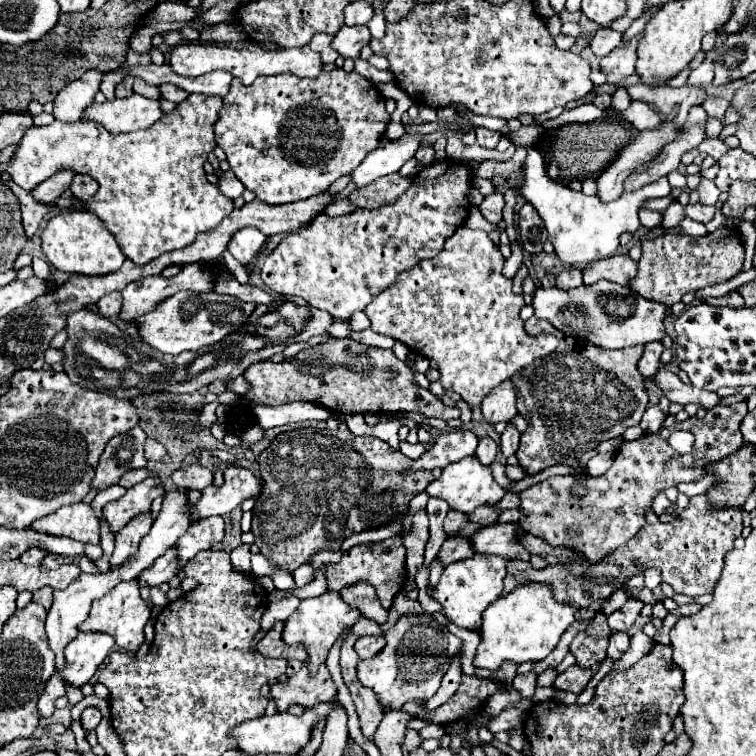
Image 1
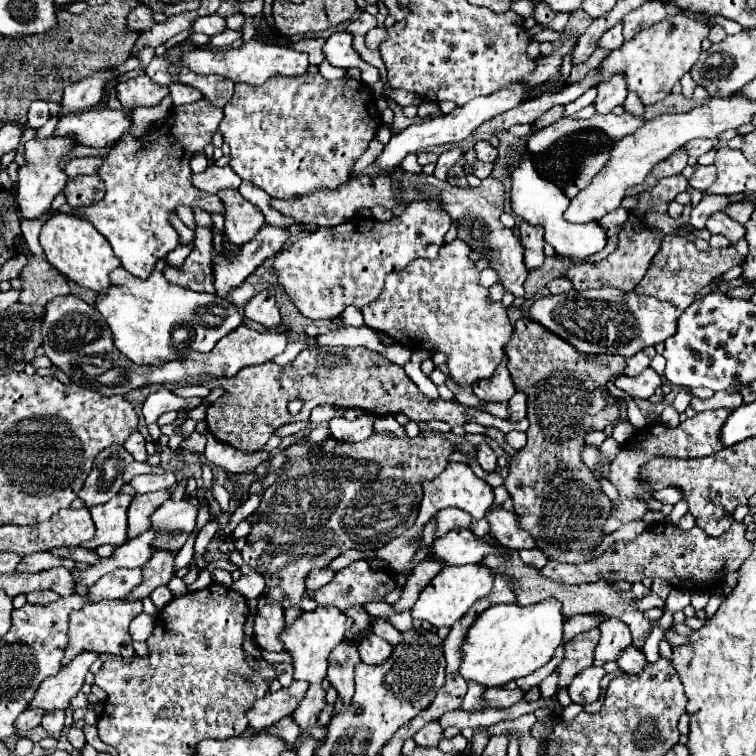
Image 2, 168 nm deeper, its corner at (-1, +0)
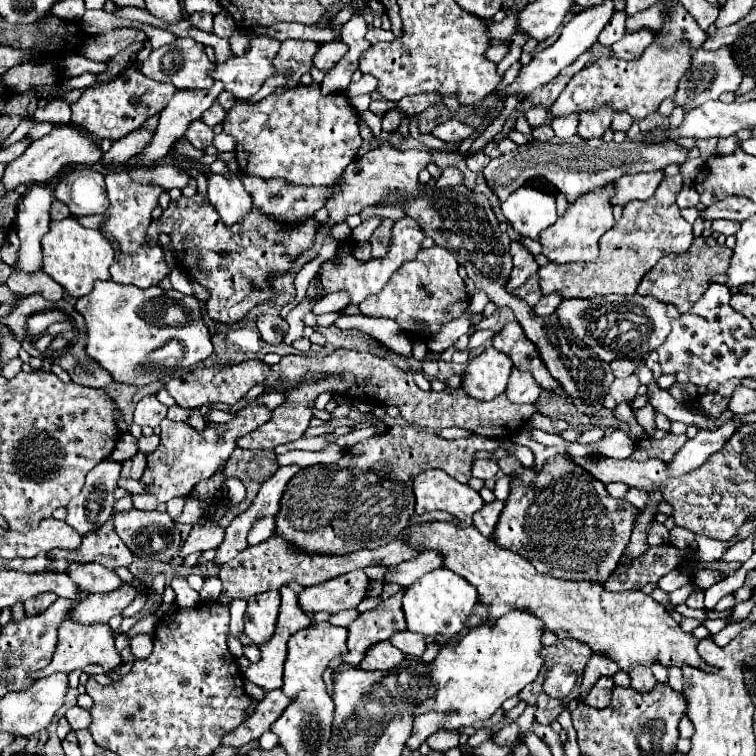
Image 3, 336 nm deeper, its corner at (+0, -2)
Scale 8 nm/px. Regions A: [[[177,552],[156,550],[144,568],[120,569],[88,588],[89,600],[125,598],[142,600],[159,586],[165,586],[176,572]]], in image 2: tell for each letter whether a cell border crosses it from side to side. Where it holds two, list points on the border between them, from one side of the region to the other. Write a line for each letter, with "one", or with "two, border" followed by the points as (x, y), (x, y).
A: two, border (142, 568), (143, 580), (128, 597)

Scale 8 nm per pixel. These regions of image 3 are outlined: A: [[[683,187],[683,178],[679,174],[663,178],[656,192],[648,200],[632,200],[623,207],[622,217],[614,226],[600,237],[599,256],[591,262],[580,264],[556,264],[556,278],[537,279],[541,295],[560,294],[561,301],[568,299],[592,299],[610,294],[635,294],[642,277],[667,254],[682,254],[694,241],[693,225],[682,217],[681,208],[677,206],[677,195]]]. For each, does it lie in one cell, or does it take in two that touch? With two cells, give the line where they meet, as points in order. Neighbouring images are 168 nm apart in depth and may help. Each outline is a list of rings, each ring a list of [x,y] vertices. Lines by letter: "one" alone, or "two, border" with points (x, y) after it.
A: one

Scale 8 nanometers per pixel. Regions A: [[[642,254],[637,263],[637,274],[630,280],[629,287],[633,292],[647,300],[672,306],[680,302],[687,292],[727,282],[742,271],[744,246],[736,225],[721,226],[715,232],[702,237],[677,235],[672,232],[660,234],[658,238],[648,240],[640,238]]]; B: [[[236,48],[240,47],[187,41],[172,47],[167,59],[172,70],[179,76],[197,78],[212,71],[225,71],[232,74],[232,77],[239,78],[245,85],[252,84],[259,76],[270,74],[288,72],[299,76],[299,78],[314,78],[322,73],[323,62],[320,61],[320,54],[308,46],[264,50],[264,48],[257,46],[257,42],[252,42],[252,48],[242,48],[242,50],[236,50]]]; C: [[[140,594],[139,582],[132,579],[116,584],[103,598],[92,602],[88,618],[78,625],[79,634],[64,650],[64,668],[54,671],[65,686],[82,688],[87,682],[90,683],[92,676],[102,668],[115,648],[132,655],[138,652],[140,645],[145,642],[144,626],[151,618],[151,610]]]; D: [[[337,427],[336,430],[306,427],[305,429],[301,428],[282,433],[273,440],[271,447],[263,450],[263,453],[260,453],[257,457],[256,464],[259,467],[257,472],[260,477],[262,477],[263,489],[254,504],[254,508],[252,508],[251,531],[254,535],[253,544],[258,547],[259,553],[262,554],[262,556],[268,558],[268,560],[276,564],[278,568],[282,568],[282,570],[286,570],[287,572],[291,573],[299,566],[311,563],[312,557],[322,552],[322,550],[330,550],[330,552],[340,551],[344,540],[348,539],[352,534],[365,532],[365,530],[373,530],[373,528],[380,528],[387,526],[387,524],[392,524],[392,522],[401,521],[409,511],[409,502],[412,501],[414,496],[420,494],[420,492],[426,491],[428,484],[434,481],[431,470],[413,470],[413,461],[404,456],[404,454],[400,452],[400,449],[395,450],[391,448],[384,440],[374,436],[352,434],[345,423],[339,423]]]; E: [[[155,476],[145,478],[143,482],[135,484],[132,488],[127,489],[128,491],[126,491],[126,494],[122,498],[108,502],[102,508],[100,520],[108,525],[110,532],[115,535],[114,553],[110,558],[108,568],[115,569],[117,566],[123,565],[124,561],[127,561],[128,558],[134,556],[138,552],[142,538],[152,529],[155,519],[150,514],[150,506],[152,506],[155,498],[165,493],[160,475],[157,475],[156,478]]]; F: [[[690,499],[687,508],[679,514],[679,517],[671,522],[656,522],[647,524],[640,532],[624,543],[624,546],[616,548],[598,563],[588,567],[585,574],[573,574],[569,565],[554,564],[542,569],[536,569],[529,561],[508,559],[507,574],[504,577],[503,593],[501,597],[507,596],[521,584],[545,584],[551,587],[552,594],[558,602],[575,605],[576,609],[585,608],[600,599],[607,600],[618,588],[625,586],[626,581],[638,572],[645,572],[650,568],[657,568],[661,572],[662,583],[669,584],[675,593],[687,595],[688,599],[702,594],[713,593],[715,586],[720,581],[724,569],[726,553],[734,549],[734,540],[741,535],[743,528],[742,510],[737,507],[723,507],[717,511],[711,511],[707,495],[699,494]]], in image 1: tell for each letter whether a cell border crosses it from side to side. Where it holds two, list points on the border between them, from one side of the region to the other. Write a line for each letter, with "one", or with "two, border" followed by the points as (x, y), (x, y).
A: one
B: one
C: two, border (79, 633), (85, 631), (109, 633), (113, 638), (115, 647)
D: one
E: two, border (149, 511), (138, 513), (115, 535)
F: one

